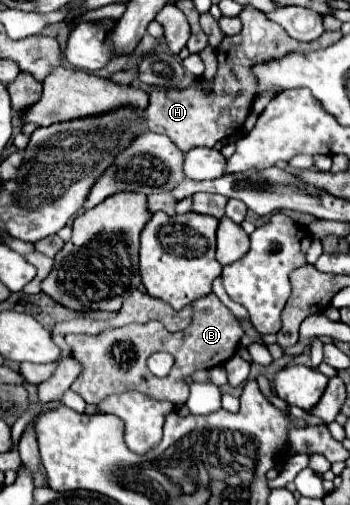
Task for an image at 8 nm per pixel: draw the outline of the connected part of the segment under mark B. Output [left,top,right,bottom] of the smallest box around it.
[65,294,245,406]

